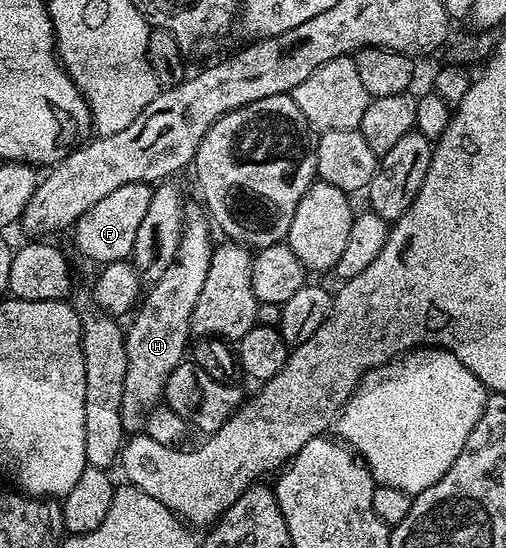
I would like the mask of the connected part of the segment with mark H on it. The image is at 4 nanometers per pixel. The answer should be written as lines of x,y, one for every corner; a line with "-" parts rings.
195,215
192,219
190,216
184,222
183,236
173,265
165,269
165,273
148,290
151,291
148,295
146,292
145,298
134,312
136,315
131,328
126,328
125,389
121,389
121,421
124,432
139,433
146,428
147,414
160,406
169,373
173,373
176,365
184,362
188,354
189,340
193,335
193,305
197,305
197,297
201,297
201,285
205,285
205,273
209,273
213,250
212,228
208,220
200,215

